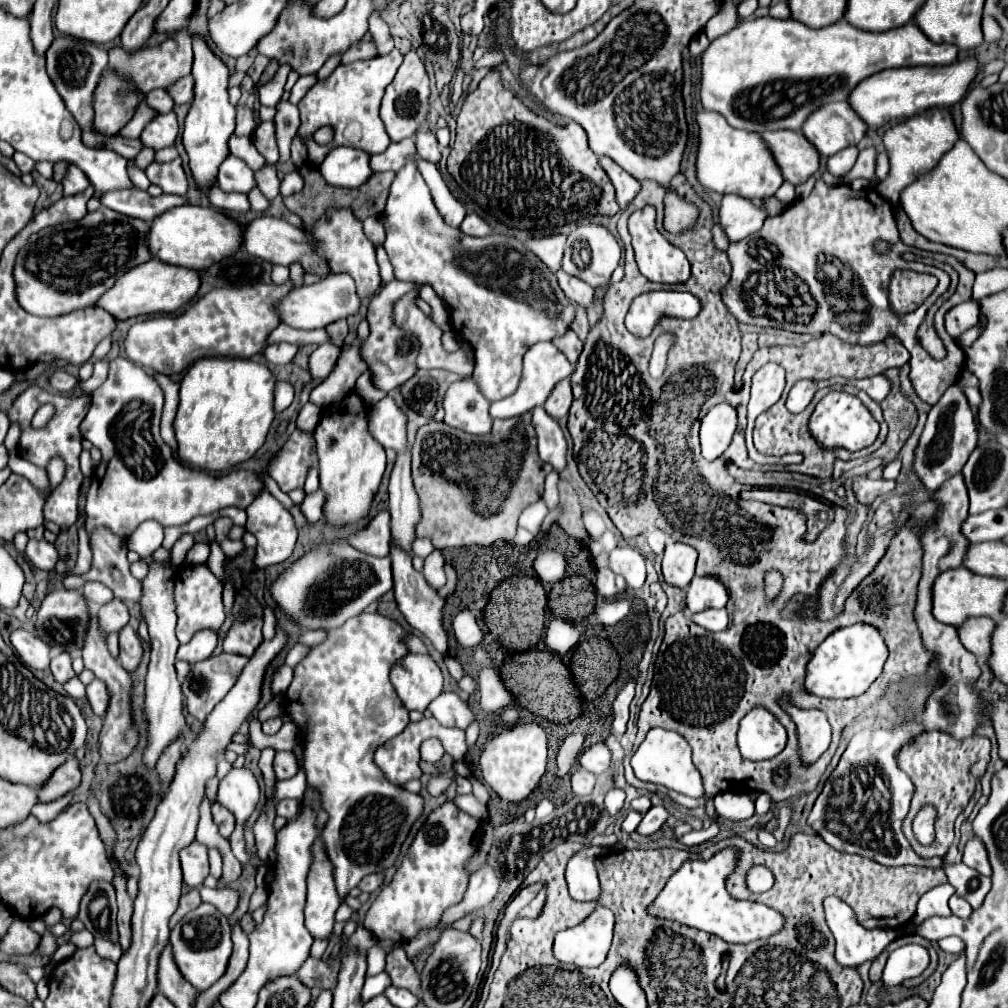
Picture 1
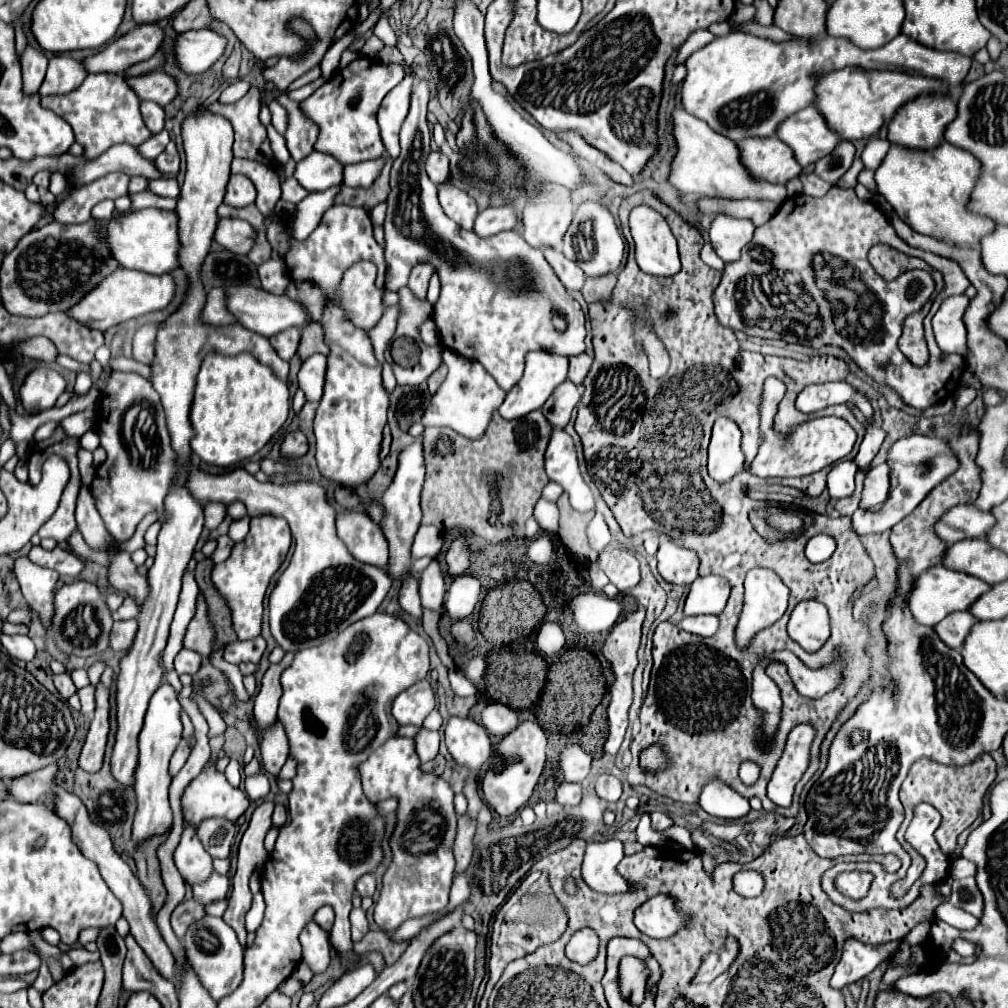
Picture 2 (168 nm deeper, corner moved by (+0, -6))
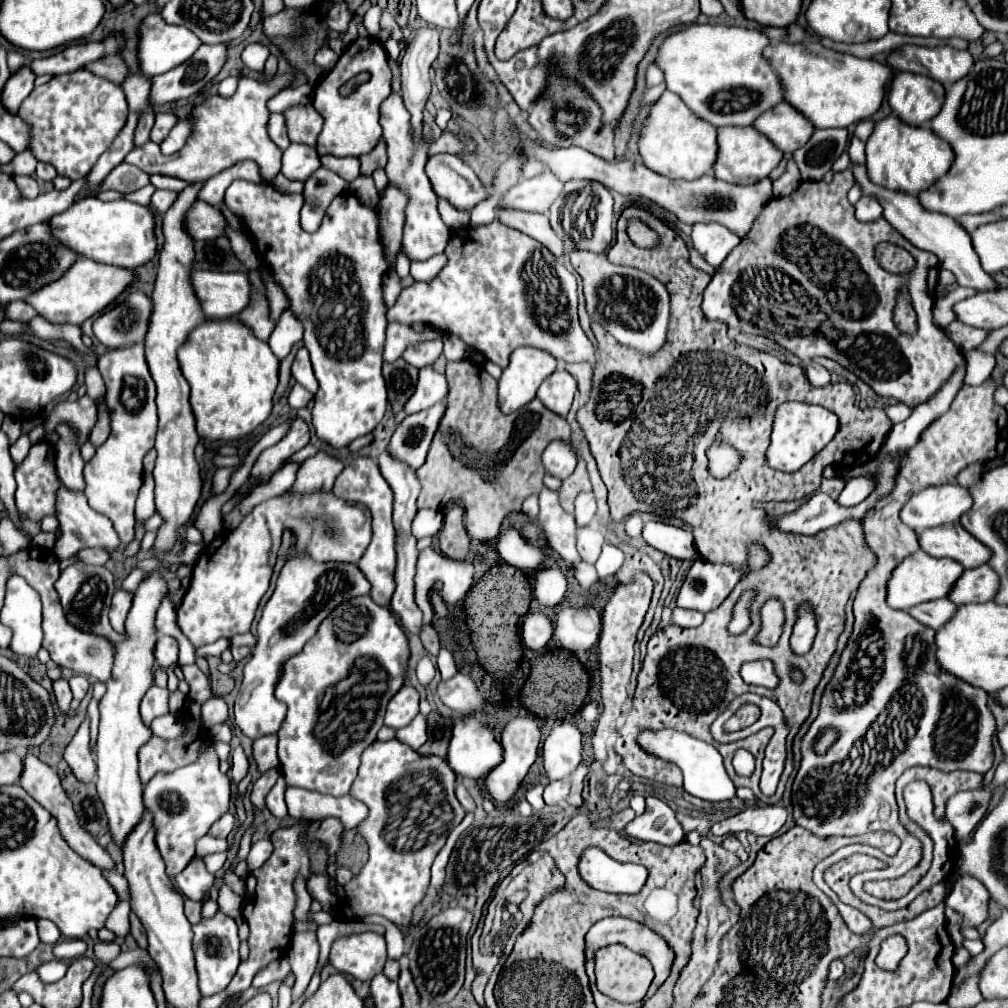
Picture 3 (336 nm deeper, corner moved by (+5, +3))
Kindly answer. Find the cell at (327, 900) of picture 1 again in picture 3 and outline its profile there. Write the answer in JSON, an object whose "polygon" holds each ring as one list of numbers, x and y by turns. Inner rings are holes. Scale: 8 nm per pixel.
{"polygon":[[294,933,290,939,290,947,286,953,286,959,294,973,294,985,292,985,292,1003,300,999,314,975,316,963,318,963,318,941,316,933]]}

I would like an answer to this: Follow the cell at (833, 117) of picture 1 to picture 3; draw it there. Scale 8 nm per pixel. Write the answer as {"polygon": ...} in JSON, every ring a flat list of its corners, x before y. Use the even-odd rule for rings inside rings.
{"polygon":[[778,103,754,119,752,127,770,139,780,151,800,149,814,133,814,127,802,113,792,109,788,103]]}

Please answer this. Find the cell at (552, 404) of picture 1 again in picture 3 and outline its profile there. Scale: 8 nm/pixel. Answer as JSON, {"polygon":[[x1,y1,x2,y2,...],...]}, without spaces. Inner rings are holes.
{"polygon":[[558,369,548,379,544,379,536,397,544,403,546,409,566,417,566,413,570,411,574,393,576,393,576,379,568,371]]}

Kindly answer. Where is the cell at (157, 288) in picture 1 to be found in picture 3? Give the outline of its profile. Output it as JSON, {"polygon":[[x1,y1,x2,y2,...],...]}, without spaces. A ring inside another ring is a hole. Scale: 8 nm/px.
{"polygon":[[80,257,60,279,52,281,50,285,42,285,38,291,30,293,24,301,32,305,34,311,40,317,48,319,50,323,82,325,88,317,102,313,132,283,132,279,134,275,128,269]]}

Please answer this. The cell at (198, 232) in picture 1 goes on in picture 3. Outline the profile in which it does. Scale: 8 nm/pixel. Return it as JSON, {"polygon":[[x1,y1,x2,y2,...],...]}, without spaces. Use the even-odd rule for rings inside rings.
{"polygon":[[84,197,74,201,66,211,54,215,48,221,52,235,68,249,76,251,80,257,118,265,118,267,140,267,156,255,156,235,154,217,150,207,120,199,120,201,100,201,98,197]]}

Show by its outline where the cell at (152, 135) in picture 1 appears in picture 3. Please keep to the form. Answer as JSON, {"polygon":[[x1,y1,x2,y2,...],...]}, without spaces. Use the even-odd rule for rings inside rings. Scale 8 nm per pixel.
{"polygon":[[86,69,56,75,36,87,20,105,18,115,30,127,28,149,38,161,56,167,58,175,76,181,92,171,98,157,112,145,128,119,128,103,120,85,94,77]]}

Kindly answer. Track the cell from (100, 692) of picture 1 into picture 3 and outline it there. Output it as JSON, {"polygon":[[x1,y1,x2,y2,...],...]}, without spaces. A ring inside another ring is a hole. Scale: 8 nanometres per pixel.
{"polygon":[[76,675,76,677,72,677,68,683,70,683,70,689,72,689,74,699,82,701,82,699,84,699,84,695,86,695,86,691,88,691,88,687,90,687,88,679,86,679,86,677,82,677,82,675]]}

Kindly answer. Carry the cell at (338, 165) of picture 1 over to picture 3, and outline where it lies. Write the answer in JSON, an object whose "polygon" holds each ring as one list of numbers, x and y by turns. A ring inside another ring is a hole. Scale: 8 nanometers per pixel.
{"polygon":[[290,143,282,155,282,175,288,179,306,181,318,167,318,151,310,145]]}

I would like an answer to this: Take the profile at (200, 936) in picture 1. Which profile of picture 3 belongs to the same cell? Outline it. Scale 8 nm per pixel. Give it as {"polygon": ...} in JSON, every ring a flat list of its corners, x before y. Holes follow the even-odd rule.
{"polygon":[[216,913,210,919,202,919,192,927,194,939,192,939,192,949,194,949,194,959,196,959,196,973,198,973,198,989,202,997,216,995,228,987,232,981,236,969,238,969,238,925,232,917,224,913]]}

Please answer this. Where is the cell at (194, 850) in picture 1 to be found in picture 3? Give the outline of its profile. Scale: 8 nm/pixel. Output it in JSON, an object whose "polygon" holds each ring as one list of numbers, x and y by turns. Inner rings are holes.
{"polygon":[[162,715,162,717,156,717,152,723,150,723,150,729,154,735,162,737,162,739,176,739,182,735,184,727,182,727,182,721,174,715]]}

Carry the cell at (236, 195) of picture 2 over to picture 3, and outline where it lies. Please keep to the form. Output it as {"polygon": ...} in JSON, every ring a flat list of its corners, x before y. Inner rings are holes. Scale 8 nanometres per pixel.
{"polygon":[[234,181,226,189,224,203,244,223,244,229,250,231,262,261,266,261,274,281,282,285,282,291,288,297,288,309,302,323,302,341,310,353,314,375,320,383,312,409,316,435,336,449,346,447,356,437,370,433,380,423,388,405,386,383,382,377,382,349,388,325,388,307,382,299,382,279,388,271,388,259,380,239,378,211,360,203,354,193,344,191,330,203,320,229,316,233,306,233,300,224,300,210,304,204,300,193,278,193,270,183]]}

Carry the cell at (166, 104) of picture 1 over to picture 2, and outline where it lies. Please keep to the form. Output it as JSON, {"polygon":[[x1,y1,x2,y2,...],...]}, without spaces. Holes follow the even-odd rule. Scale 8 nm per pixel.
{"polygon":[[141,102,141,114,143,114,143,120,147,122,149,130,153,130,153,134,159,134,163,130,163,124,165,124,165,110,155,104,155,102]]}

